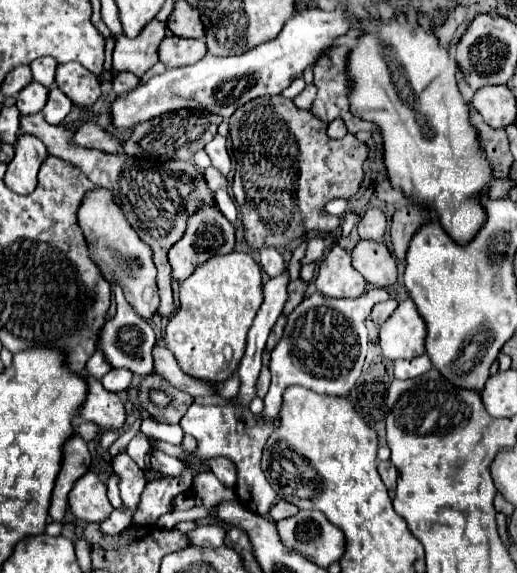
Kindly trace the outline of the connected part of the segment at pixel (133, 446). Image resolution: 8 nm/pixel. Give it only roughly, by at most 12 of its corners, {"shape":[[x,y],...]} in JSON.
{"shape":[[137,434],[127,454],[141,468],[149,468],[151,444],[145,434]]}

